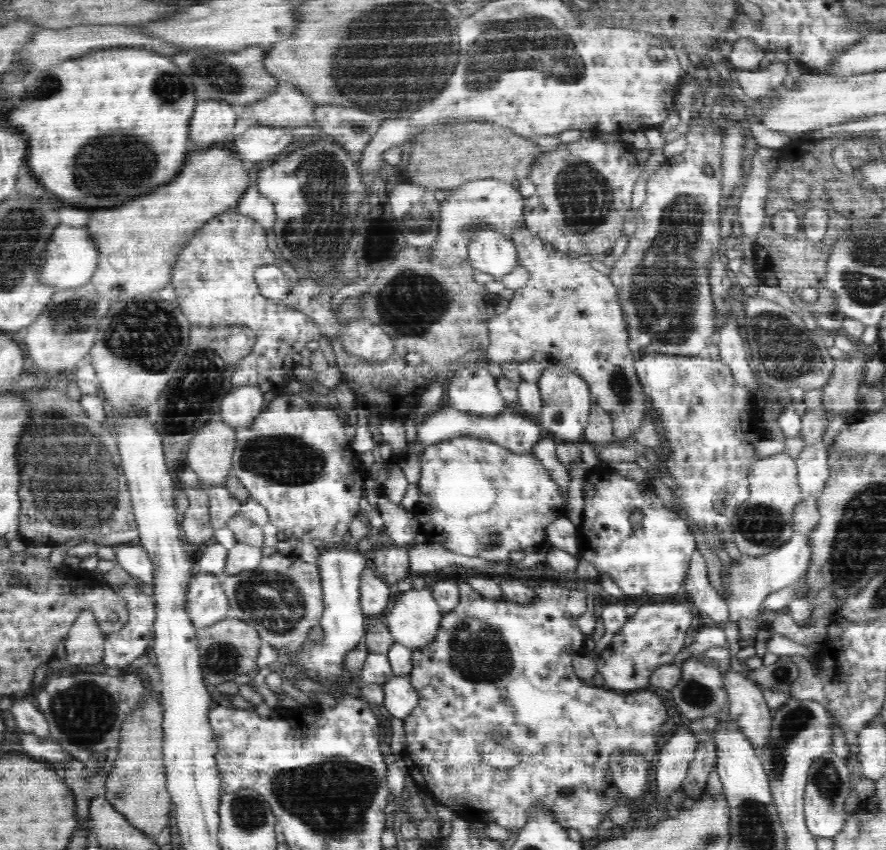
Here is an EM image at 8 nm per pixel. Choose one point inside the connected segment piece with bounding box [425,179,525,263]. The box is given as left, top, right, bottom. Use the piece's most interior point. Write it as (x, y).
(501, 205)

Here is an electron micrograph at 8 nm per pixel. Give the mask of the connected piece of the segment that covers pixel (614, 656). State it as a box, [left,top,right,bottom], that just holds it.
[596,602,697,691]

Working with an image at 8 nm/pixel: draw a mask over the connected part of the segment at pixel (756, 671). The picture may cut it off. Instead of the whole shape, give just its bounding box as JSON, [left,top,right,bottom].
[744,656,798,693]

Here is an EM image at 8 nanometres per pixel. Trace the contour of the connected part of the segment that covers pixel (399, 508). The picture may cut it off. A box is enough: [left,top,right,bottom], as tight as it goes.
[378,495,418,546]

